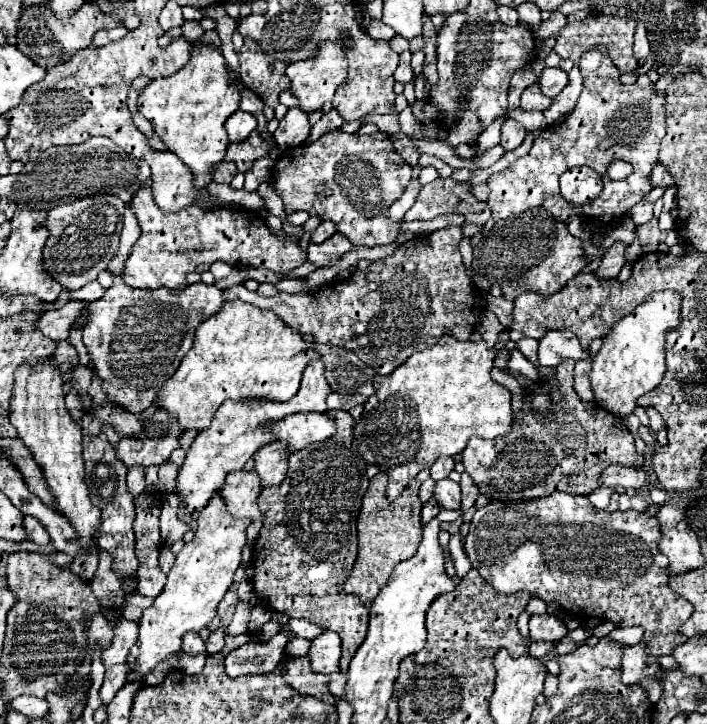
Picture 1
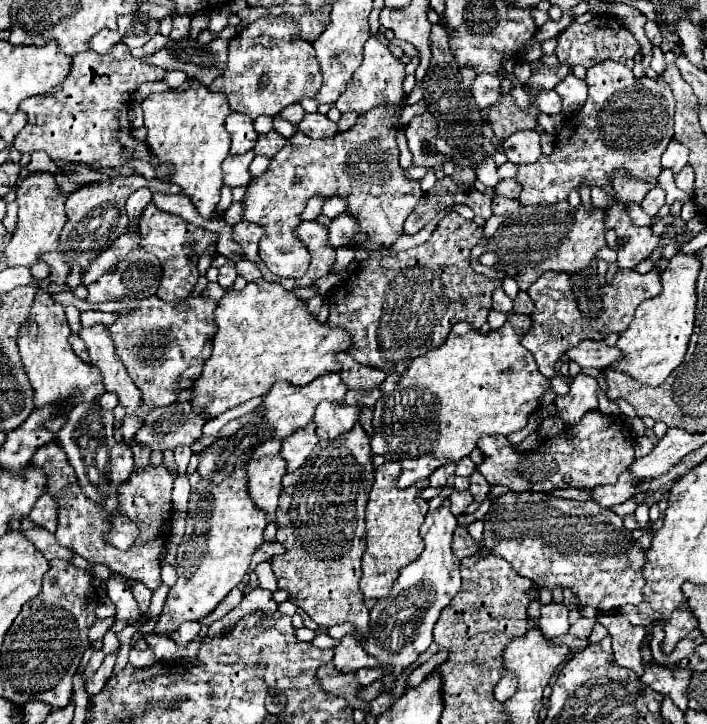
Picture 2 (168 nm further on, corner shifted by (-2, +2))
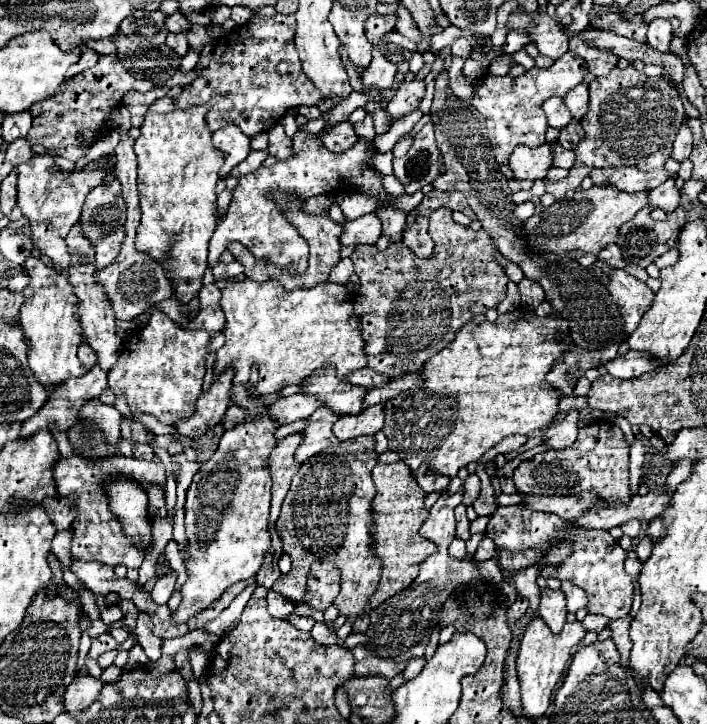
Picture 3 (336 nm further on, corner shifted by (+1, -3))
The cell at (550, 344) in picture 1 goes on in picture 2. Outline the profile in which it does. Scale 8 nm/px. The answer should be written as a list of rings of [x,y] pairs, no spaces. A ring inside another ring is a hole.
[[[592,339],[580,341],[576,347],[570,347],[566,353],[582,369],[584,367],[610,367],[614,361],[618,361],[622,357],[616,347],[608,347],[600,341],[592,341]]]

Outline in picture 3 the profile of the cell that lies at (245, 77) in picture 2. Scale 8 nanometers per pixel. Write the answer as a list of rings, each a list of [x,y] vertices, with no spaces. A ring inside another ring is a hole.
[[[255,16],[245,26],[233,28],[229,42],[225,42],[223,34],[215,42],[211,64],[175,96],[175,106],[191,108],[205,104],[209,106],[205,122],[211,132],[235,124],[249,138],[269,132],[283,118],[283,114],[297,106],[317,106],[321,96],[313,82],[305,78],[297,48],[293,44],[295,26],[295,16]]]

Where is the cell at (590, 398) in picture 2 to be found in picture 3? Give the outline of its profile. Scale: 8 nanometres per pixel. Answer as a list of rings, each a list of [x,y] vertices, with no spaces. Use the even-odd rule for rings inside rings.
[[[571,410],[561,422],[555,422],[553,426],[549,426],[541,438],[545,446],[559,450],[559,448],[571,446],[577,440],[577,430],[579,430],[579,412]]]

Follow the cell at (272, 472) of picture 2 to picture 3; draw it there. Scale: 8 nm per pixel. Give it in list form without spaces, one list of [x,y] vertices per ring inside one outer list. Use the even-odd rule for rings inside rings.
[[[289,434],[285,438],[279,440],[279,444],[275,446],[271,460],[269,460],[269,472],[273,478],[273,500],[271,500],[271,516],[269,516],[269,524],[275,524],[279,518],[279,510],[281,504],[289,492],[289,484],[291,478],[295,476],[295,472],[299,470],[299,462],[295,460],[295,450],[299,448],[303,440],[303,434]]]

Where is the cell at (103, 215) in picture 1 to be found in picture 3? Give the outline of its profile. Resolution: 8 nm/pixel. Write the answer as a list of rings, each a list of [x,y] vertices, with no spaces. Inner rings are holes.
[[[113,180],[109,184],[101,184],[87,194],[83,204],[83,234],[97,242],[101,236],[121,228],[127,218],[127,206],[121,196],[121,182]]]

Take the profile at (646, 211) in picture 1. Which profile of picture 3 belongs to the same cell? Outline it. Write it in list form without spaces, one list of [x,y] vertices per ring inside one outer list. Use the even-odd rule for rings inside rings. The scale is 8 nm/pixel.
[[[669,178],[661,186],[649,192],[649,204],[659,206],[665,212],[673,212],[681,204],[681,190],[675,186],[675,180]]]

